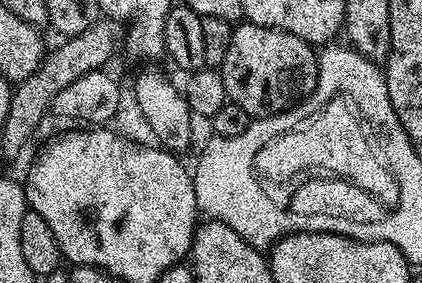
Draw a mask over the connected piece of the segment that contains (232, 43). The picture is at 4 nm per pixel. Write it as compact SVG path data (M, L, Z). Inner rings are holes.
M243 21L232 30L221 74L228 100L241 105L245 113L252 117L278 115L313 93L319 76L319 55L312 44L288 31Z

